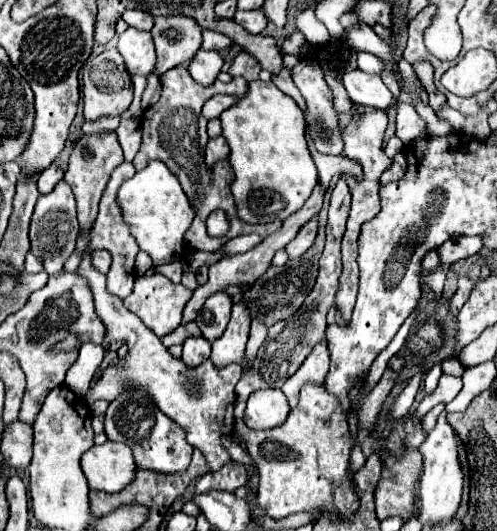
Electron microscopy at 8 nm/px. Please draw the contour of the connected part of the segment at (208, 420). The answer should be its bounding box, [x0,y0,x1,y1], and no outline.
[76,231,240,471]

